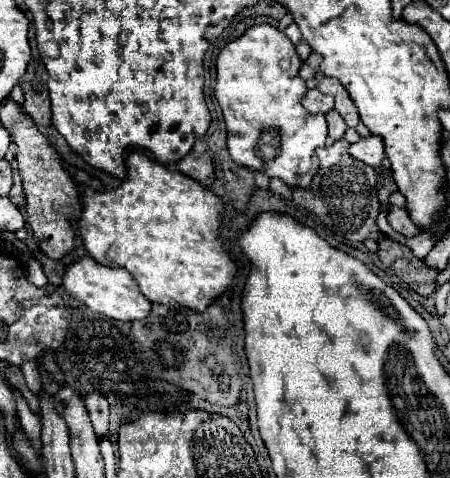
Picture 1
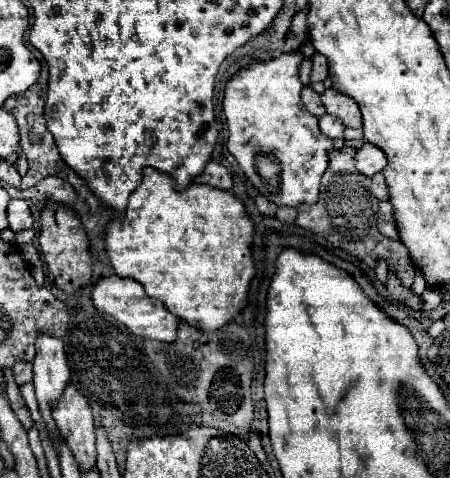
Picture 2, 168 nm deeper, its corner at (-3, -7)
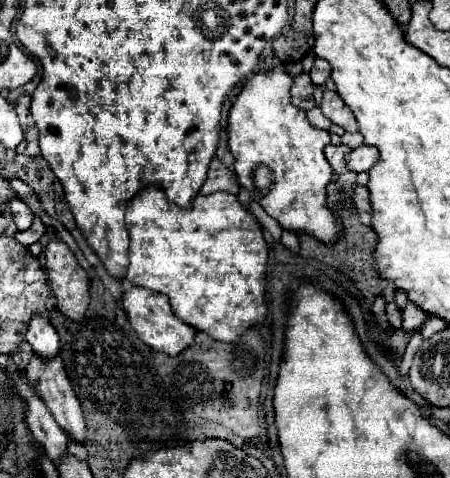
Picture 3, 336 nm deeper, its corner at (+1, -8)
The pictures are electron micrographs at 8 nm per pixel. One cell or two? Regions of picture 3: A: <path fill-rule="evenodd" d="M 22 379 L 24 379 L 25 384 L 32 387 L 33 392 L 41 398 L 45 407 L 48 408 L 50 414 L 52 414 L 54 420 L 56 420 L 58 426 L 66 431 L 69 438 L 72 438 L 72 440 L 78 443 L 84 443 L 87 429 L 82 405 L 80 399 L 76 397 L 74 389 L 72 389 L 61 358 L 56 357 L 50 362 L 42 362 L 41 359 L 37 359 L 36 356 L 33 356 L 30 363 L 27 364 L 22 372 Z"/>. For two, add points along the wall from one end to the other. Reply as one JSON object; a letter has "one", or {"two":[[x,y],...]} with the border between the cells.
{"A":"one"}

